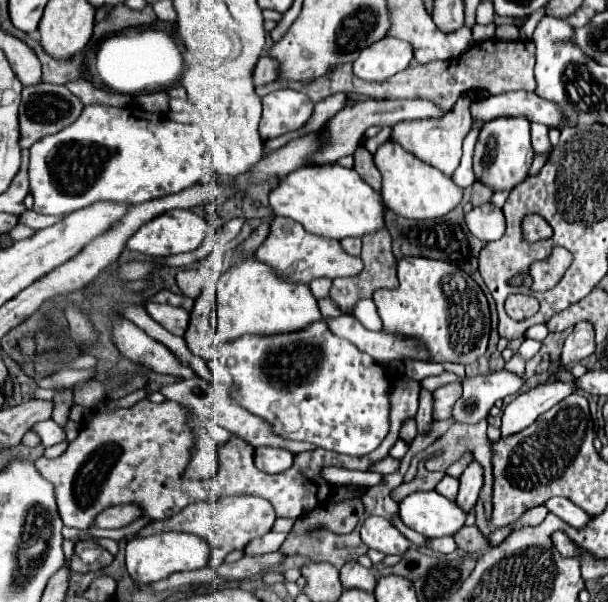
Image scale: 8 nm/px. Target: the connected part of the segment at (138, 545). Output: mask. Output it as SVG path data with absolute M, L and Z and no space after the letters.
M174 531L152 537L136 537L126 545L126 569L130 577L146 585L162 581L172 573L202 569L206 567L206 559L208 559L208 547L206 543L202 543L202 539L198 539L196 535L182 535Z

